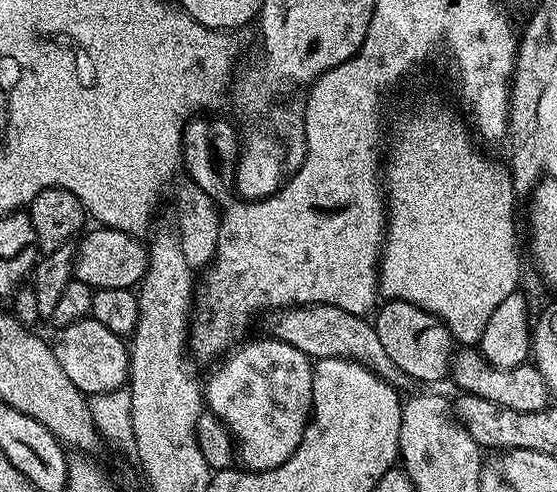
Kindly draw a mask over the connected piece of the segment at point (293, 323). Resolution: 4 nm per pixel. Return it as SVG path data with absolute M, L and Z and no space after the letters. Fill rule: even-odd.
M300 304L276 311L272 316L275 317L271 320L270 335L289 346L297 346L297 350L311 357L312 361L325 358L356 360L383 380L388 380L397 390L403 390L409 384L409 377L395 365L389 354L385 354L381 338L377 338L377 330L370 319L328 304Z

